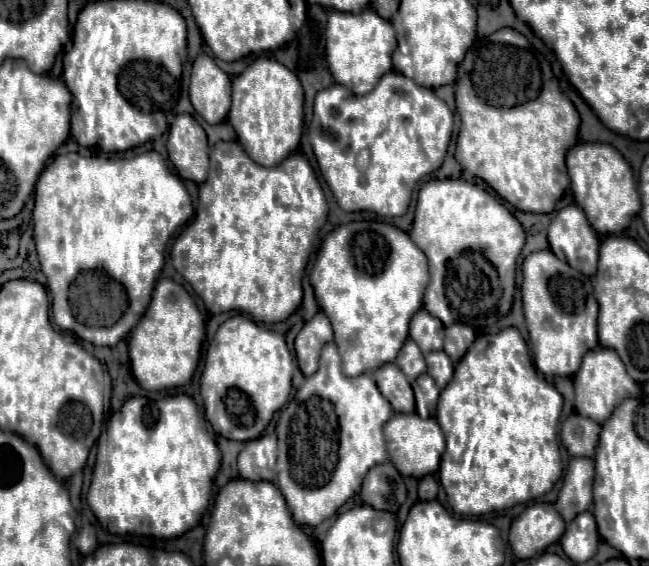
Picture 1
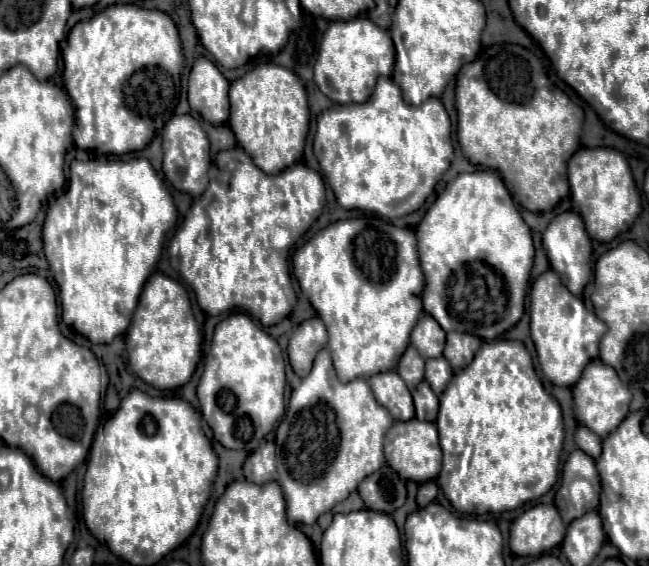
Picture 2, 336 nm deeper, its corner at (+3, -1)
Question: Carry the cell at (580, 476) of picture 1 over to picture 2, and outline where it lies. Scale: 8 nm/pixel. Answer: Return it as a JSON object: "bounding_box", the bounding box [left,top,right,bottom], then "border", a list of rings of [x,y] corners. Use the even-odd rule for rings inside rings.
{"bounding_box":[554,449,600,523],"border":[[[574,449],[564,463],[562,489],[558,489],[554,499],[564,523],[570,523],[584,513],[596,510],[600,491],[600,477],[594,459],[582,449]]]}

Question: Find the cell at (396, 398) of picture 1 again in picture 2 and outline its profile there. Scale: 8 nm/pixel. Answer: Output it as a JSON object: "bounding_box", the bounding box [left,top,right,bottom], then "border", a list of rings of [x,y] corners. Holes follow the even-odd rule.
{"bounding_box":[368,371,414,421],"border":[[[396,371],[378,373],[368,379],[376,401],[386,407],[396,421],[410,421],[414,417],[412,395]]]}

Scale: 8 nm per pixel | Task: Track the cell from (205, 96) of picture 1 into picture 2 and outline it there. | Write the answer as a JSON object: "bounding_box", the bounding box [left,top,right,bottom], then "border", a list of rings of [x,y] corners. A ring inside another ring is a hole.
{"bounding_box":[188,57,228,125],"border":[[[198,57],[190,71],[188,103],[202,115],[204,121],[212,125],[222,125],[228,121],[228,81],[206,57]]]}

